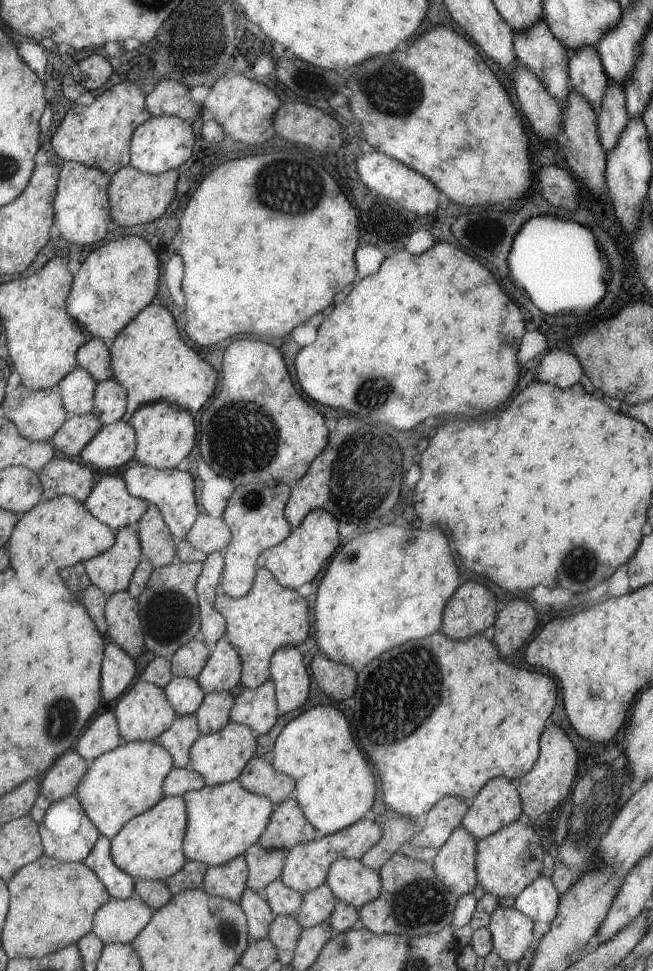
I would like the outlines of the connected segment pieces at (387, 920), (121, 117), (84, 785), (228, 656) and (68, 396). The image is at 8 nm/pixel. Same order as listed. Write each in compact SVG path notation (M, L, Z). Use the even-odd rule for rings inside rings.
M397 852L377 871L381 892L377 898L358 909L363 928L378 935L393 933L414 937L437 934L442 928L450 926L458 897L445 888L430 864L413 860Z
M120 82L97 95L91 104L71 105L65 112L62 121L59 122L55 132L50 136L50 150L63 161L75 161L111 176L121 167L129 165L130 136L142 122L145 122L150 117L150 114L144 107L144 96L136 84Z
M127 741L89 762L74 795L99 835L110 839L130 818L161 800L163 779L172 768L172 756L156 741Z
M221 637L210 647L205 666L194 678L204 693L228 691L240 682L241 661L232 644Z
M79 366L58 382L56 391L60 393L63 408L69 416L92 412L95 385L93 377Z

